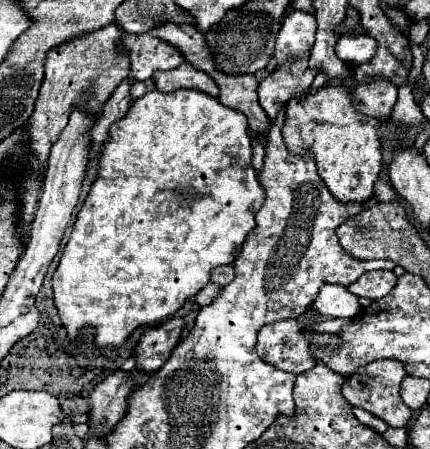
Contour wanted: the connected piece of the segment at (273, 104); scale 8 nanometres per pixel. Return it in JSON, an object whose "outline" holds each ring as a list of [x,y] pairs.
{"outline":[[[309,54],[307,58],[299,58],[299,62],[285,62],[259,82],[259,102],[271,120],[293,96],[305,94],[311,88],[317,74],[307,66],[307,60]]]}

